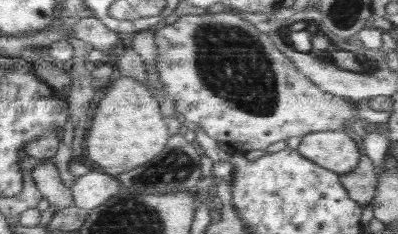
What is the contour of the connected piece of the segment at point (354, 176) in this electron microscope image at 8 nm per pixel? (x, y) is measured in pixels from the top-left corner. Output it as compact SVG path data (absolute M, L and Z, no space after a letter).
M366 155L361 156L355 169L340 175L340 182L347 189L349 198L366 208L376 195L379 184L376 166Z

